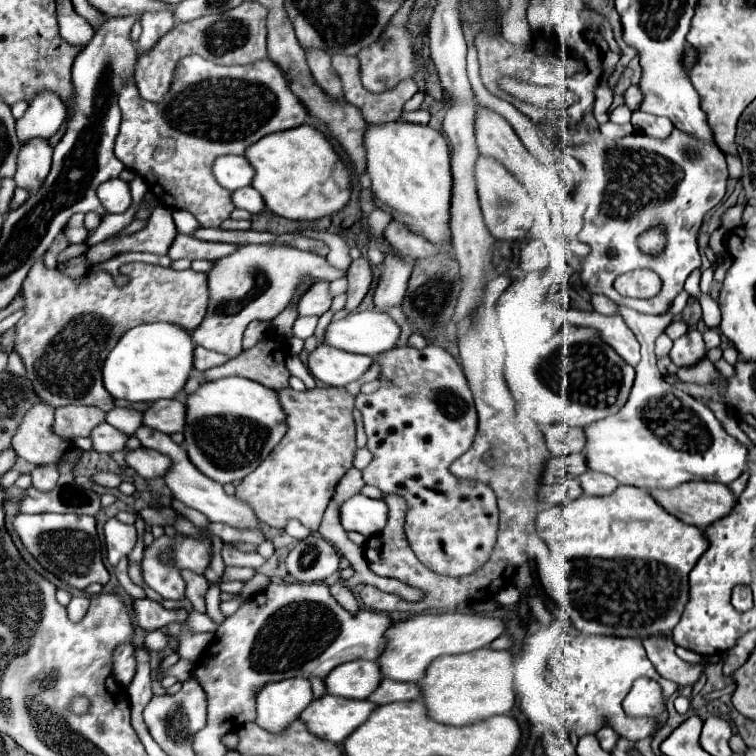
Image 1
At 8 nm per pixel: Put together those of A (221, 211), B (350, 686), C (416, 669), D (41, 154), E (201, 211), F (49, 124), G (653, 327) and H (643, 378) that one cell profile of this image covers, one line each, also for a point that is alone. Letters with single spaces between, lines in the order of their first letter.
A E
B
C
D
F
G H

